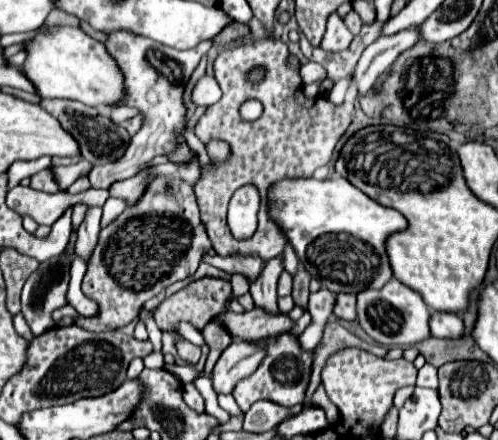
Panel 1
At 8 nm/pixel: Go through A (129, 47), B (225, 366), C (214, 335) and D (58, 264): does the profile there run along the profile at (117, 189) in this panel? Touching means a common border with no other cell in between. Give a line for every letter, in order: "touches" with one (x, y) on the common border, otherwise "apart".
A: touches (123, 179)
B: apart
C: apart
D: apart

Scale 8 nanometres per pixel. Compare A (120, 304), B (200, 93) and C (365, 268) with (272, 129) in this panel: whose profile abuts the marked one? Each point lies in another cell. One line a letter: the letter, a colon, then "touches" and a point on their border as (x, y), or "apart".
A: touches (201, 218)
B: touches (220, 90)
C: touches (269, 202)

